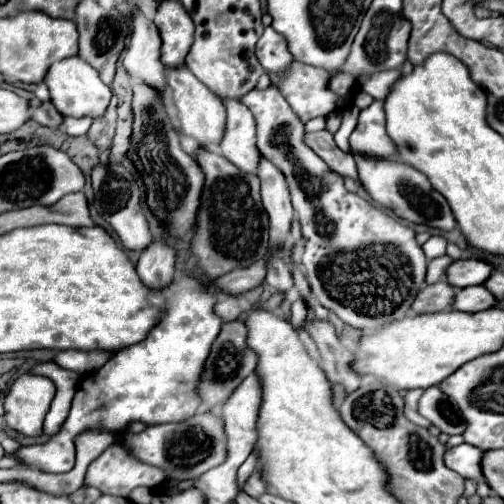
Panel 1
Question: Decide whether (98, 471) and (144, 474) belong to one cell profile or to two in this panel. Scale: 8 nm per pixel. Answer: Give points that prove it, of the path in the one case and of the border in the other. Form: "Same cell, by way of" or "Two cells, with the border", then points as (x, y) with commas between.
Same cell, by way of (147, 470)

